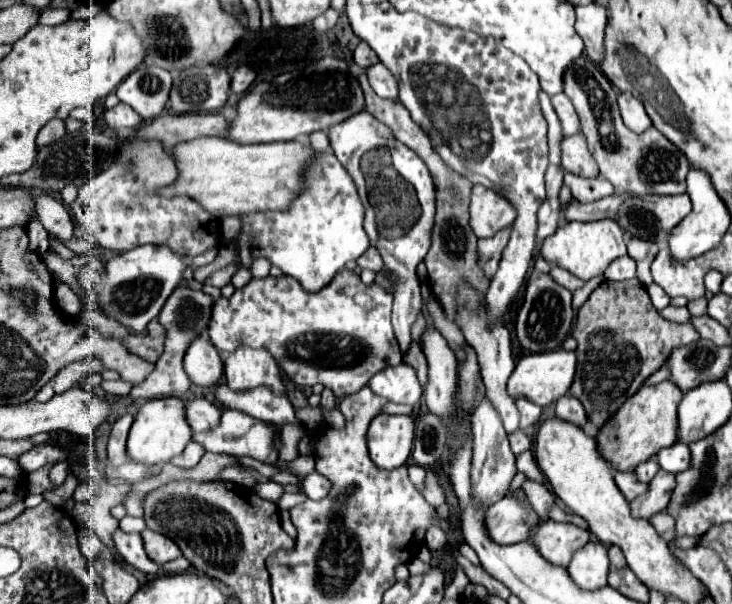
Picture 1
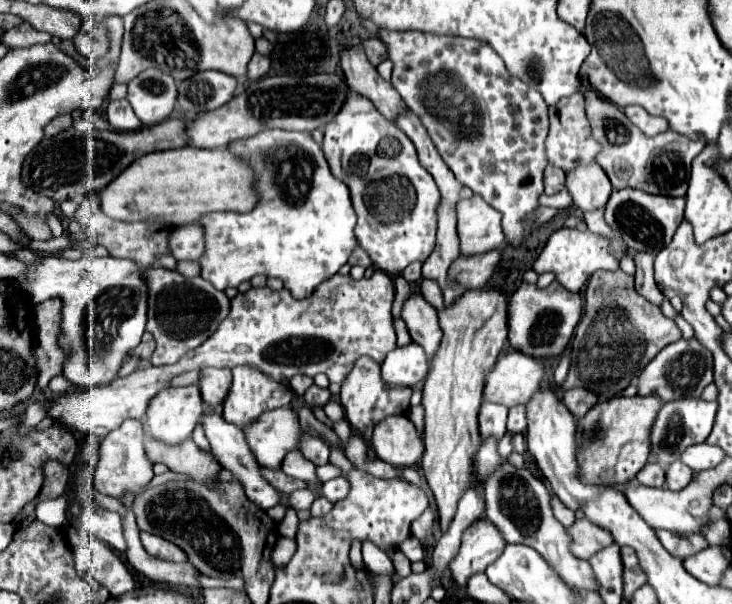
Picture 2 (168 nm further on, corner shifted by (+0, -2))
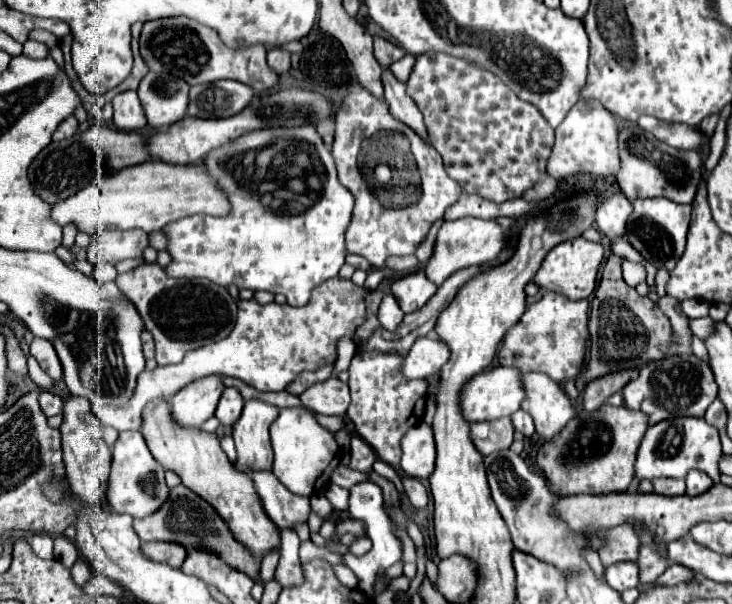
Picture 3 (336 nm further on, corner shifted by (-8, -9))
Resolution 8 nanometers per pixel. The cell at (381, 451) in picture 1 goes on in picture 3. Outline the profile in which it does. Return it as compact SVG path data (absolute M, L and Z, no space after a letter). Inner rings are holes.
M427 423L411 427L401 439L401 469L405 475L415 479L429 479L435 469L435 441L433 431Z

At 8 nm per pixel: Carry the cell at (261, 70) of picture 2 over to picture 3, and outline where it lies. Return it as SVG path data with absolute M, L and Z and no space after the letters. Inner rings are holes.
M269 49L267 63L277 73L283 73L283 71L287 71L291 67L291 53L285 51L285 49Z

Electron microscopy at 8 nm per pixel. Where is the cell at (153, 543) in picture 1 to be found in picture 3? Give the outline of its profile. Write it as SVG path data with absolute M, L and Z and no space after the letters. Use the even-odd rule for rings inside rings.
M167 541L143 543L143 553L147 553L147 557L151 557L151 561L159 561L159 563L171 565L175 569L179 569L183 559L187 557L187 549L183 549L183 545L171 545Z

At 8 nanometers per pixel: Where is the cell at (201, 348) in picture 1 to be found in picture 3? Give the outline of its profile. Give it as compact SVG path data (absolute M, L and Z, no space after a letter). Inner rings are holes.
M227 387L223 391L223 395L221 395L221 399L219 399L215 417L221 421L221 425L231 427L239 419L241 411L243 411L243 397L241 397L241 393L237 389L233 389L233 387Z

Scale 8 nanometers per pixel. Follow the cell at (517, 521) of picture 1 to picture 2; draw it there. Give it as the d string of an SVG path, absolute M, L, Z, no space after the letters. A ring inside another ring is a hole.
M487 518L473 522L463 532L459 554L449 564L451 578L459 586L465 586L469 576L477 572L485 572L485 568L493 564L499 558L499 554L503 554L505 546L507 542L503 542L503 534L495 530L493 522L489 522Z

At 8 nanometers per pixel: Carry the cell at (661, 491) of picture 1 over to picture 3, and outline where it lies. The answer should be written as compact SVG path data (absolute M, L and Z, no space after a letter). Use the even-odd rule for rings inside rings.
M699 469L689 471L685 481L687 481L687 495L701 495L701 493L705 493L707 489L713 487L711 477L709 477L705 471L699 471Z

